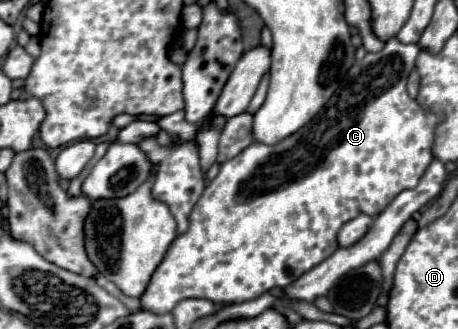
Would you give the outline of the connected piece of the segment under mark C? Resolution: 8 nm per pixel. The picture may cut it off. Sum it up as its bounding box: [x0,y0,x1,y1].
[142,37,442,313]

